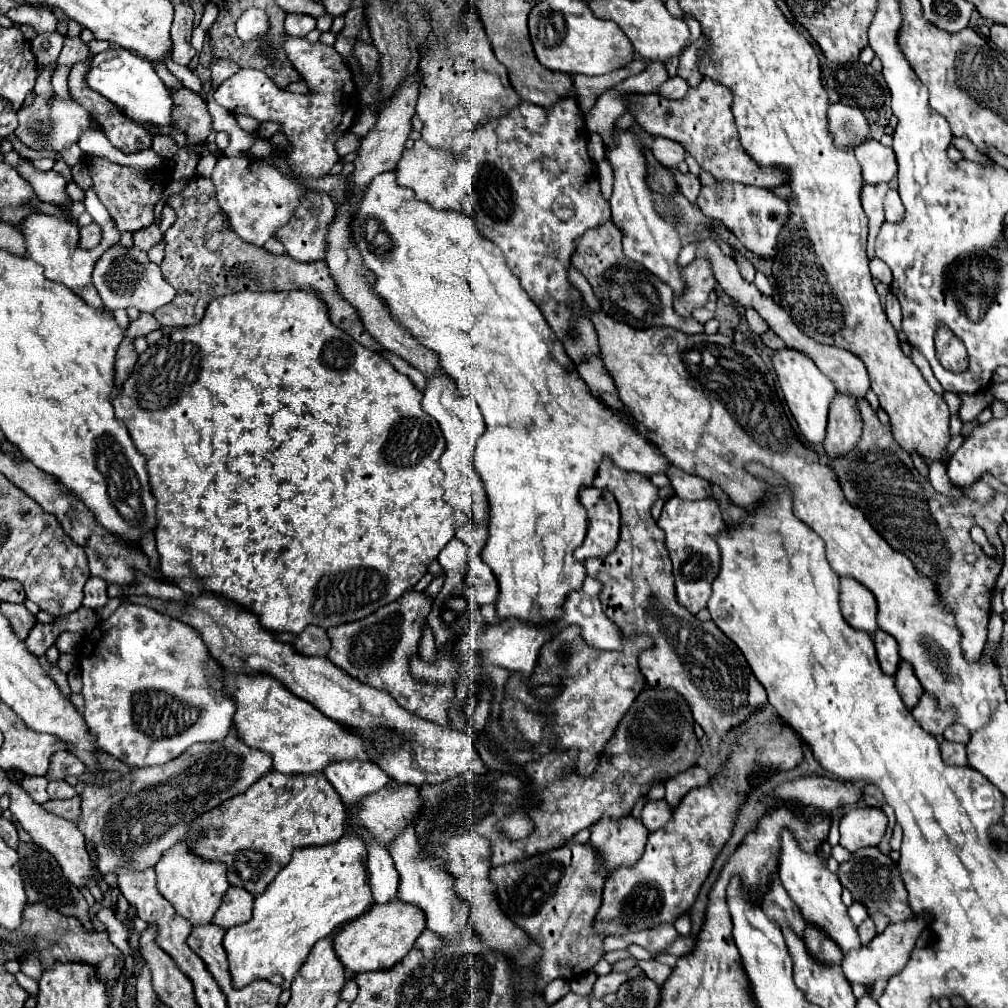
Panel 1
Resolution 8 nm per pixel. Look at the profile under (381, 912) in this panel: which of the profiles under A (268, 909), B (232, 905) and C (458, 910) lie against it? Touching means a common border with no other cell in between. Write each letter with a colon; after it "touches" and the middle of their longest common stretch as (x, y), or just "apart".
A: touches (354, 918)
B: apart
C: touches (418, 908)

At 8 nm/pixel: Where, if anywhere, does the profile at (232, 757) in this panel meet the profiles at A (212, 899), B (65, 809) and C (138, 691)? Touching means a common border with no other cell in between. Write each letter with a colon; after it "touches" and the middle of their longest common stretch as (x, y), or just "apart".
A: touches (164, 851)
B: touches (80, 808)
C: touches (185, 750)

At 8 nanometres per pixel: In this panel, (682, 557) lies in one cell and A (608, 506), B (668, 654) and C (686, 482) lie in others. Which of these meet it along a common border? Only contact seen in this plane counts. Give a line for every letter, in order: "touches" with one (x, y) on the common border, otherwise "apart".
A: apart
B: touches (671, 570)
C: touches (691, 500)

